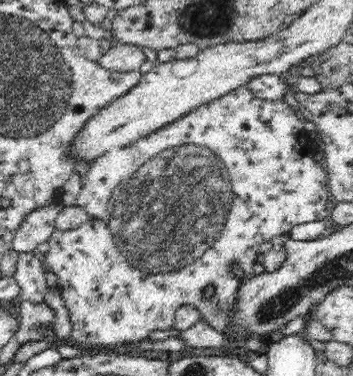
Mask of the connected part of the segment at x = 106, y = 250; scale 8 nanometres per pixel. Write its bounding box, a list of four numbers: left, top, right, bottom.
[41,85,333,352]

